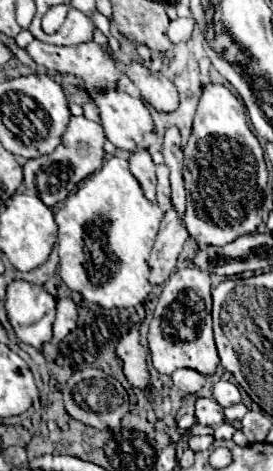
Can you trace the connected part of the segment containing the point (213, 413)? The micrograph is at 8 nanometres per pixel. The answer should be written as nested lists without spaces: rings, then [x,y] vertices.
[[[200,397],[196,401],[196,419],[198,419],[198,423],[208,425],[208,427],[222,425],[224,423],[224,409],[218,405],[216,399]]]

